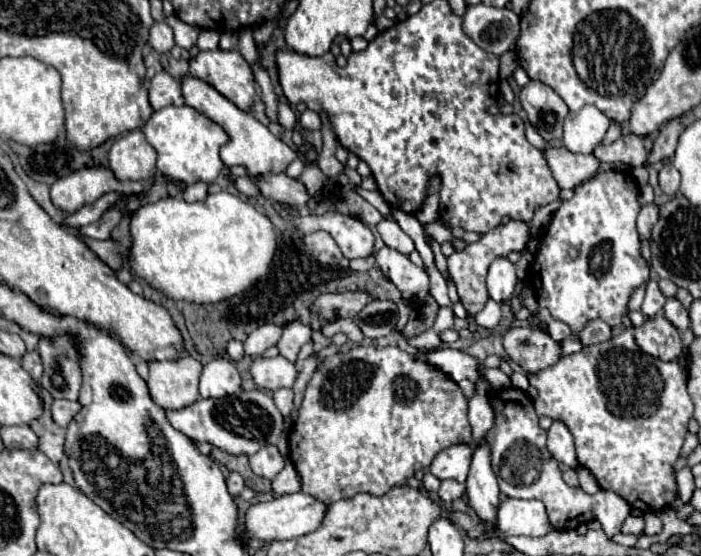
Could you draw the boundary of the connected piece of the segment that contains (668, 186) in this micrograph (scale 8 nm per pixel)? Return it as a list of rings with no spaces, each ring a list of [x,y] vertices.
[[[663,164],[659,170],[659,186],[665,194],[675,194],[679,190],[679,172],[669,164]]]

